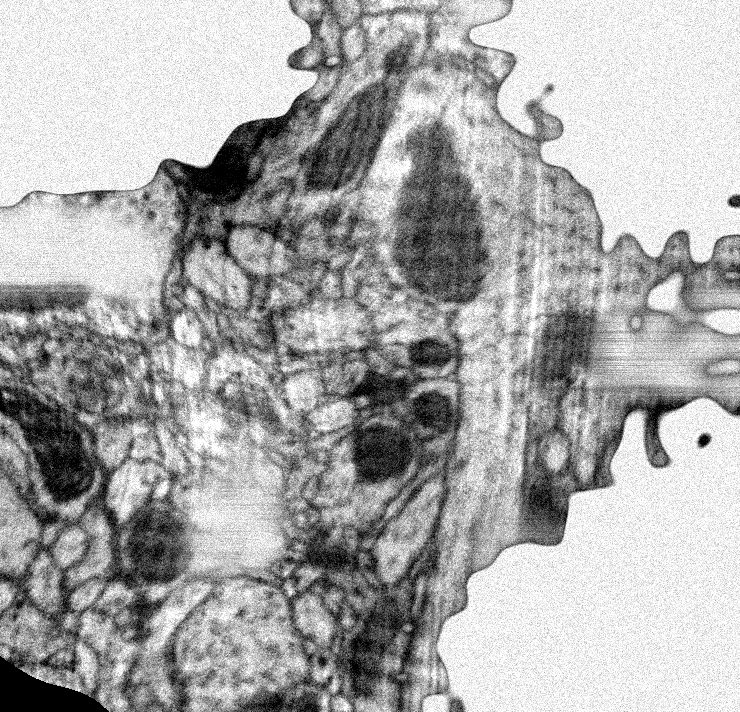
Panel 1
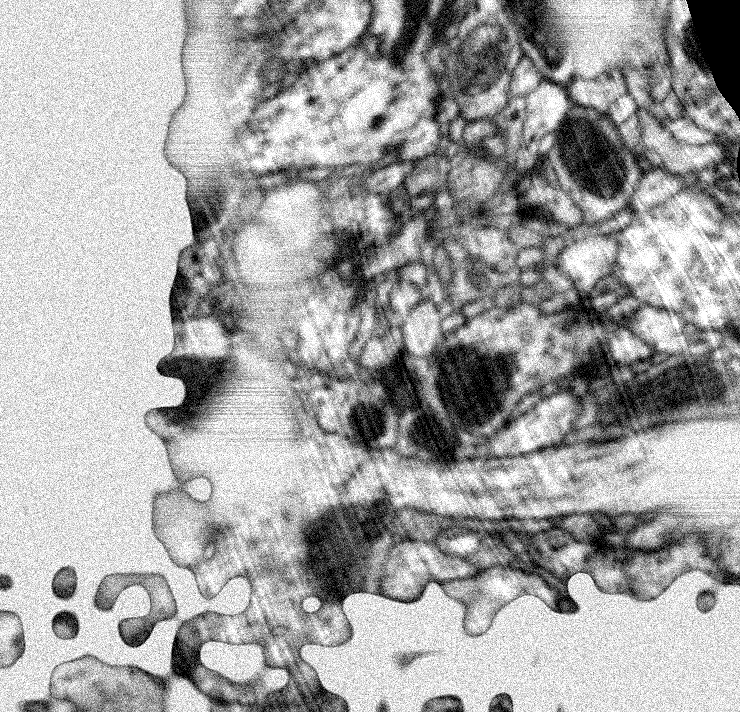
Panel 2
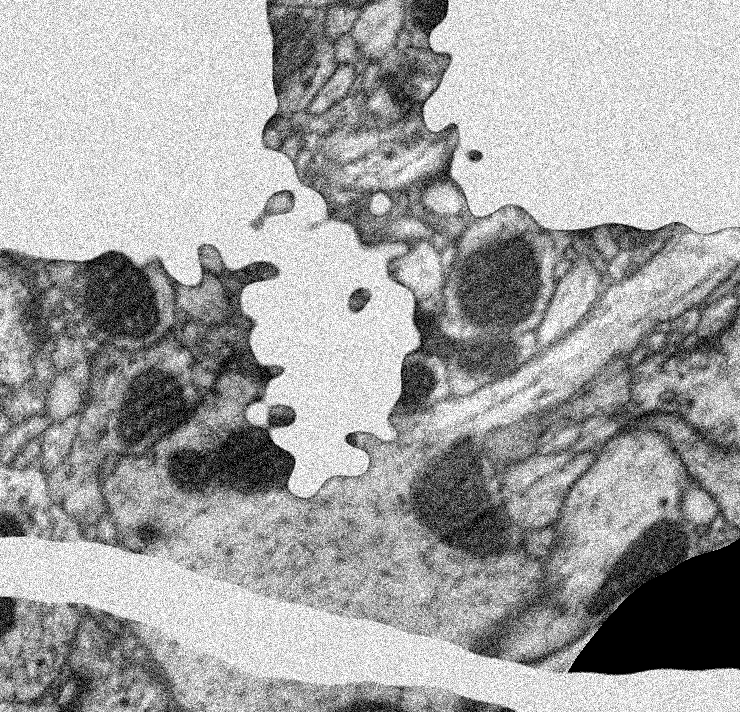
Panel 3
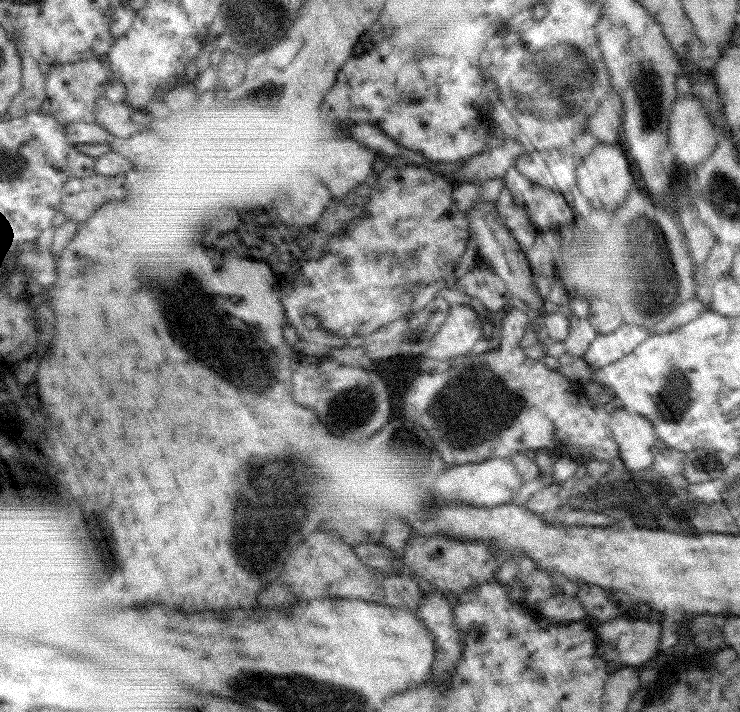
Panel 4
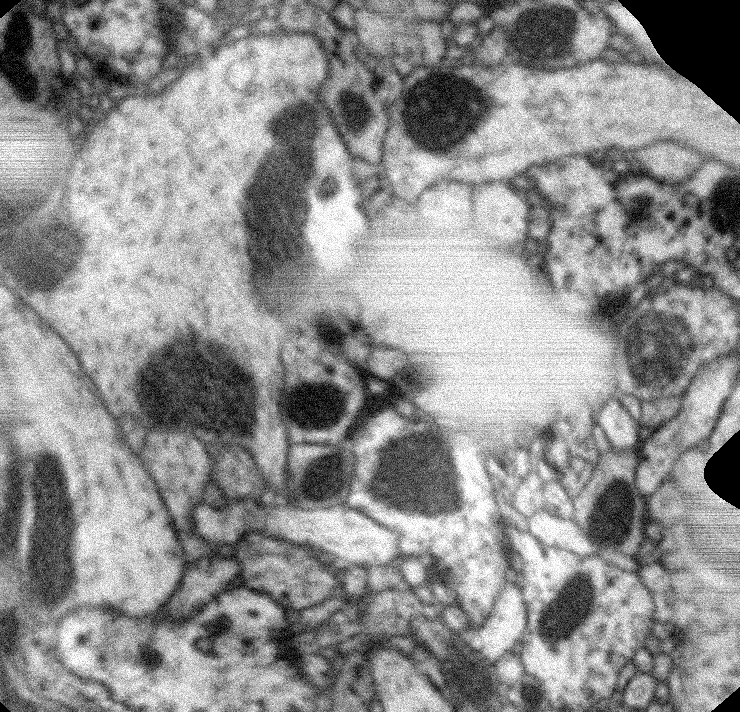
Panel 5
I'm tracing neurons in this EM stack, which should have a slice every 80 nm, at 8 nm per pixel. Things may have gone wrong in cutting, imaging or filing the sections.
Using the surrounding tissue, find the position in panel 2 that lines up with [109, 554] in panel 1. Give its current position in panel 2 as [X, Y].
[595, 111]

